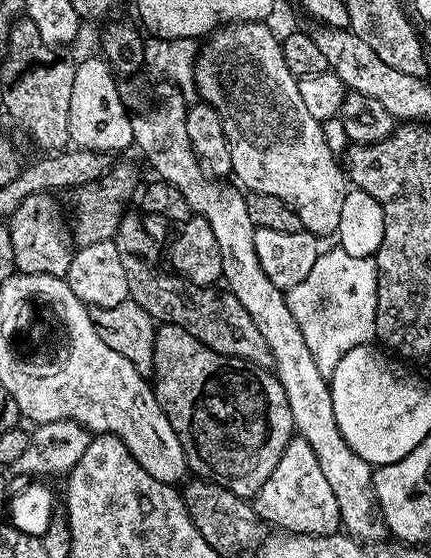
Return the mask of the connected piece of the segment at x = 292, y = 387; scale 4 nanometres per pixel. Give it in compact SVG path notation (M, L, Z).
M171 81L158 82L162 83L154 84L149 91L136 91L132 96L130 94L127 96L126 106L132 116L132 137L135 146L137 148L140 146L141 153L152 162L153 169L160 174L157 176L163 182L174 185L174 189L178 189L178 193L182 193L182 197L186 197L186 205L190 205L193 216L204 219L210 225L210 229L214 229L214 237L218 241L218 249L222 253L223 282L226 284L227 290L236 295L238 301L242 301L242 309L246 309L246 313L250 313L250 321L254 321L254 325L258 325L258 333L262 333L262 338L270 347L275 377L281 383L282 389L285 390L290 411L293 413L295 434L304 439L310 445L314 457L318 457L318 465L326 477L326 482L329 483L330 489L334 489L334 501L338 505L343 530L357 541L380 539L386 535L386 528L380 517L380 509L376 505L376 494L372 491L374 468L371 463L362 461L362 457L358 457L350 449L350 445L346 445L346 441L338 429L338 423L334 421L332 389L329 380L320 372L310 349L307 348L306 339L302 337L302 329L298 329L294 315L290 313L288 308L285 292L272 284L258 261L258 253L254 249L256 228L252 226L250 213L246 213L245 192L236 185L215 187L212 184L215 182L201 167L199 159L192 154L192 146L186 133L188 107L186 102L184 103L183 93L180 92L183 90Z

